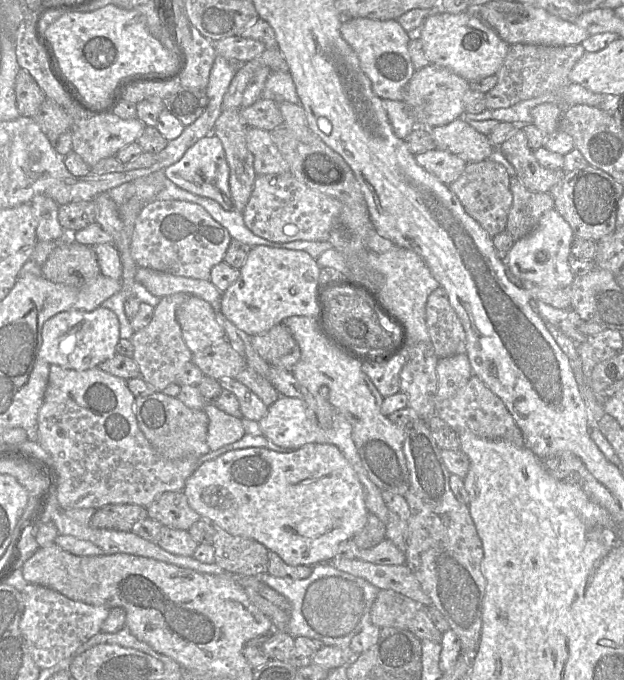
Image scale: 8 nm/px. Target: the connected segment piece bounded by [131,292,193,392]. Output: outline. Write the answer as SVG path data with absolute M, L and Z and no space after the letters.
M175 293L164 296L154 308L150 323L135 332L131 338L134 352L132 358L140 370L140 377L154 387L156 392L162 392L169 384L175 383L178 374L192 360L193 354L185 344L180 325L176 319L176 310L191 295Z

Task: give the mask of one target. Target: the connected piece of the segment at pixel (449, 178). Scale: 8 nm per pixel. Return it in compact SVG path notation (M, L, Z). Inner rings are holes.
M440 149L415 155L415 160L418 165L447 186L461 176L467 165L461 157Z

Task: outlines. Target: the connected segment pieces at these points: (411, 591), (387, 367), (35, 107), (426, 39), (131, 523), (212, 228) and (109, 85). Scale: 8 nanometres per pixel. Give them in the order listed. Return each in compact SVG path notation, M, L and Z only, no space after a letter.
M334 557L330 562L336 569L363 578L382 590L393 590L420 603L433 606L419 581L404 563L402 565L379 565L359 559Z
M406 349L382 364L362 364L362 370L383 398L400 391L400 373L407 361Z
M20 69L16 78L15 94L20 117L25 118L34 118L46 100L35 79L23 69Z
M468 11L458 14L432 14L423 22L417 36L412 37L420 38L424 53L430 64L449 69L467 81L475 81L496 74L510 47L477 13Z
M108 504L96 510L90 519L90 526L117 531L132 531L147 515L147 508L137 504Z
M153 200L136 218L130 253L138 267L209 280L211 269L224 261L231 240L228 230L200 205L181 200Z
M111 4L92 12L69 12L62 15L47 29L46 38L66 81L92 106L105 105L116 83L128 76L167 75L176 66L174 54L148 31L145 15L137 10L126 10Z

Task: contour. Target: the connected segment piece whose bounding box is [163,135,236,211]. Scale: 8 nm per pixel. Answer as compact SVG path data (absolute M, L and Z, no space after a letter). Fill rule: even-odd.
M208 135L191 146L176 163L165 168L164 174L176 186L199 196L211 198L219 203L225 211L236 210L229 187L229 167L220 139Z

